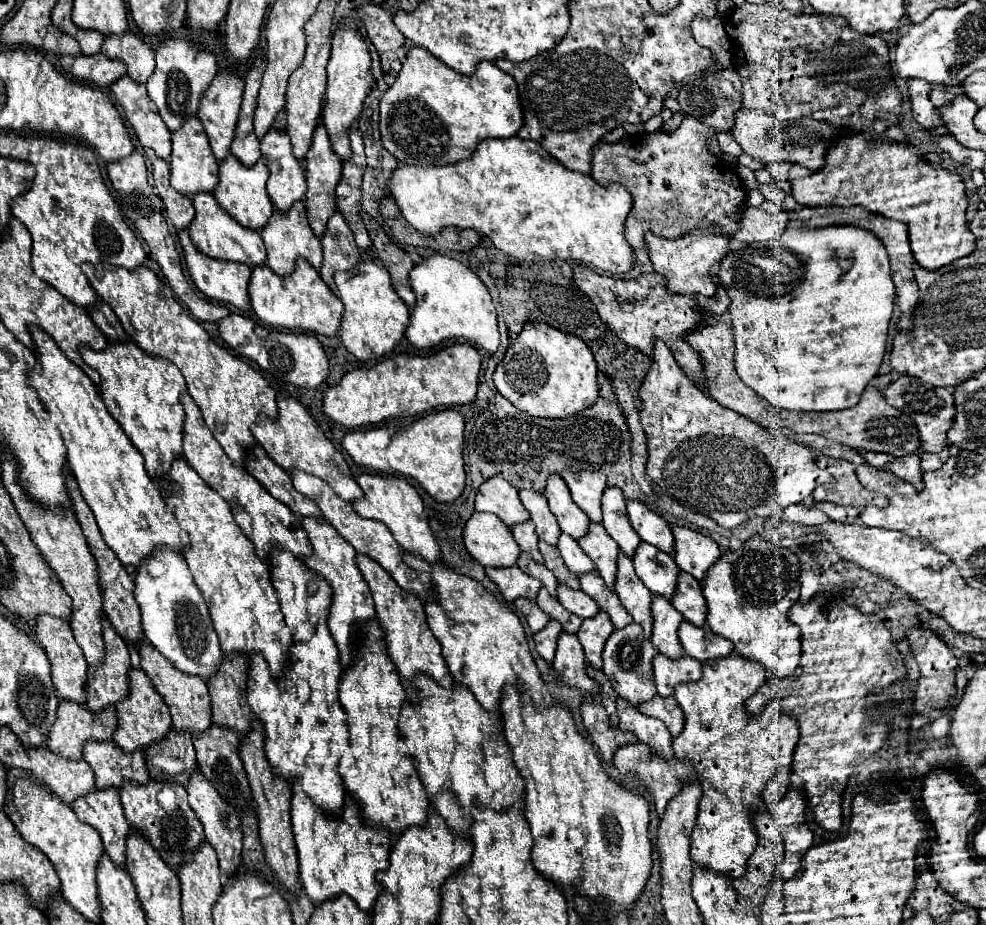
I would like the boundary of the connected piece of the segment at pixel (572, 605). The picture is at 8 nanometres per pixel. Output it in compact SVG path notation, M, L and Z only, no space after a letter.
M559 585L557 587L557 599L561 601L561 605L569 613L573 613L573 615L577 615L581 619L591 619L591 617L595 617L599 613L597 603L589 595L585 595L583 591L575 591L571 587Z

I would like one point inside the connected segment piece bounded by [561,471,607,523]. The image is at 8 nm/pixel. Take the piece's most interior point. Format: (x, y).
(587, 488)

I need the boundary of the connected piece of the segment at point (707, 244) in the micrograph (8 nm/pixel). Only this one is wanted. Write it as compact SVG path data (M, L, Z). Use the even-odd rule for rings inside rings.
M697 227L695 231L689 231L675 239L657 237L655 233L649 231L645 235L645 241L647 241L649 259L655 271L667 279L669 291L677 291L681 295L697 295L697 293L703 293L707 297L715 295L717 285L711 279L711 267L729 253L729 241L731 241L729 235L723 235L705 227Z

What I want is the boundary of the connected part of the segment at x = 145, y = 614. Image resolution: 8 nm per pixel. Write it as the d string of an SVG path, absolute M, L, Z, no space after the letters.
M167 547L153 551L153 555L141 565L141 571L135 573L135 599L141 607L145 637L173 663L173 667L187 675L199 675L205 681L217 675L223 661L219 639L207 603L193 583L191 571L181 553L169 551Z

